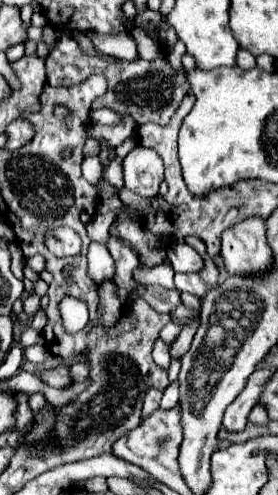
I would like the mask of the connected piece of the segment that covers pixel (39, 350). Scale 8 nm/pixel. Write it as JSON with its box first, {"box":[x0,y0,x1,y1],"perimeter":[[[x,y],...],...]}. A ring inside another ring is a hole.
{"box":[24,345,50,363],"perimeter":[[[32,345],[32,347],[26,347],[24,349],[24,359],[26,361],[36,361],[36,363],[40,363],[42,359],[48,359],[50,357],[50,353],[48,353],[48,349],[46,349],[46,345]]]}

